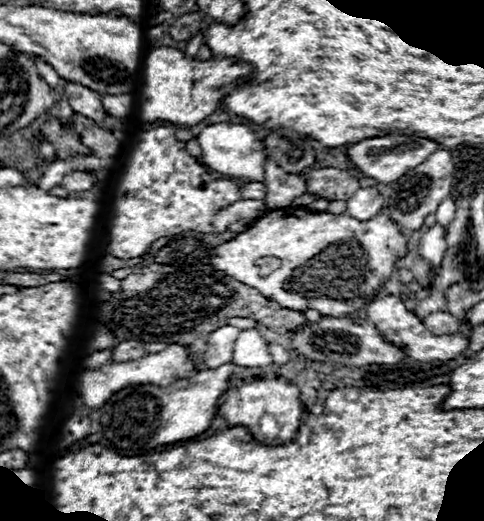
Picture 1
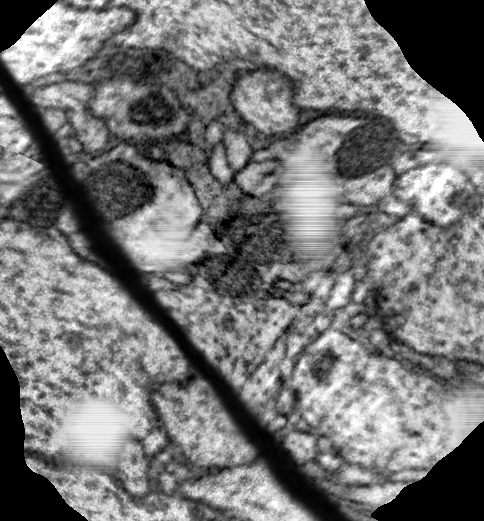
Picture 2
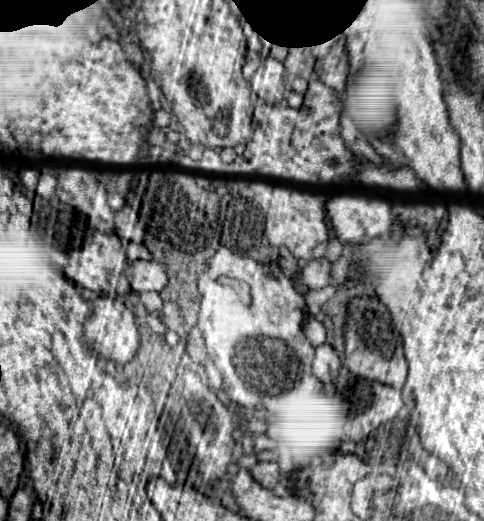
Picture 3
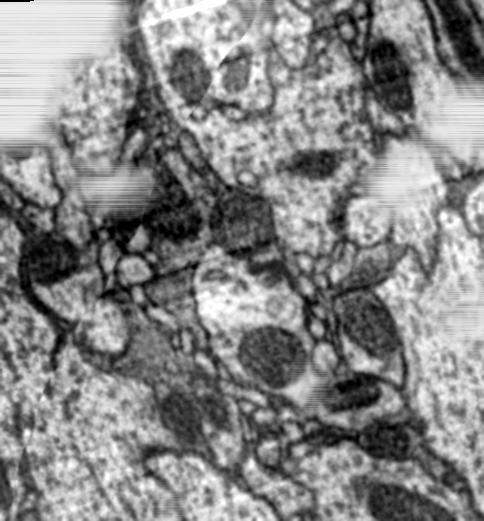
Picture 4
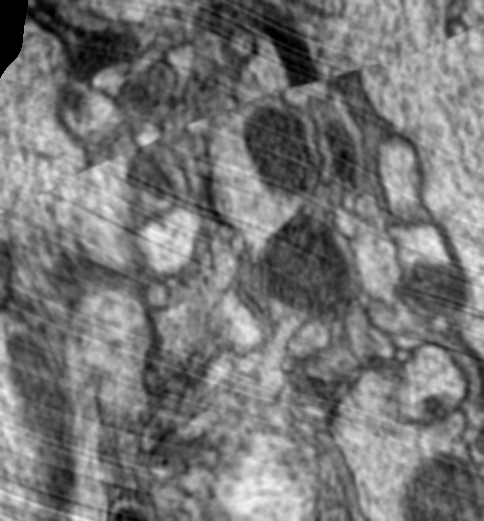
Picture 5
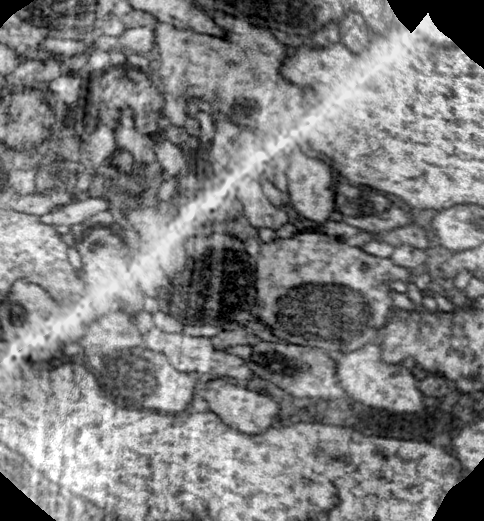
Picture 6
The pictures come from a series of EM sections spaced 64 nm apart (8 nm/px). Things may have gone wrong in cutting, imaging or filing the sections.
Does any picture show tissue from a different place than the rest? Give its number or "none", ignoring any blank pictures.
none

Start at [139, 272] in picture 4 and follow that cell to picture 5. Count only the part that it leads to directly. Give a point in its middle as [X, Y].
[347, 221]

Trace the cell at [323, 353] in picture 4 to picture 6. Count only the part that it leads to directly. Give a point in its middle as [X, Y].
[405, 256]

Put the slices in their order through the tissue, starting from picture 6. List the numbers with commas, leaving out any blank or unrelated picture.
6, 5, 1, 2, 3, 4

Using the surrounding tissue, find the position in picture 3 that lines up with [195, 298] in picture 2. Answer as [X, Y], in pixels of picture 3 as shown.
[286, 225]

